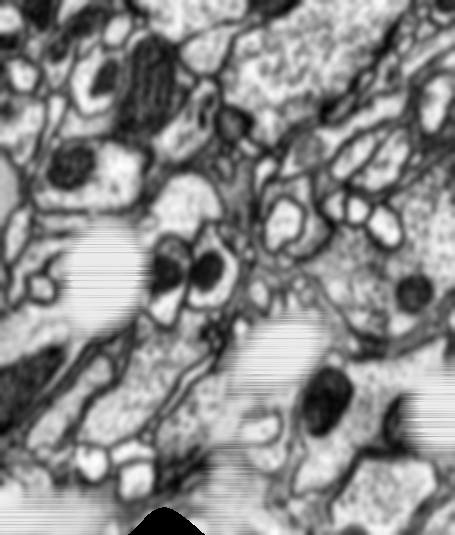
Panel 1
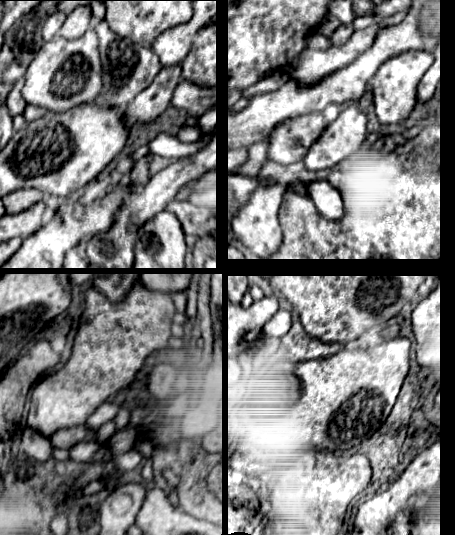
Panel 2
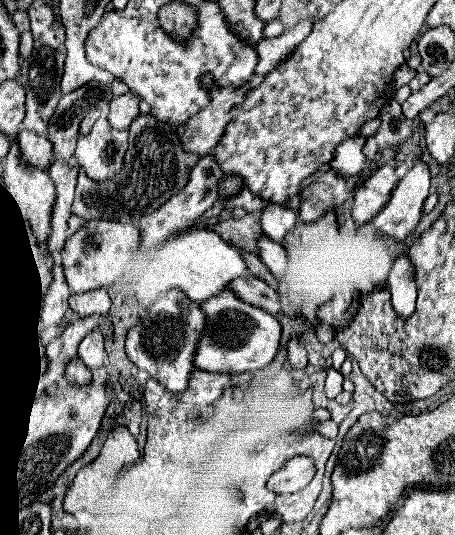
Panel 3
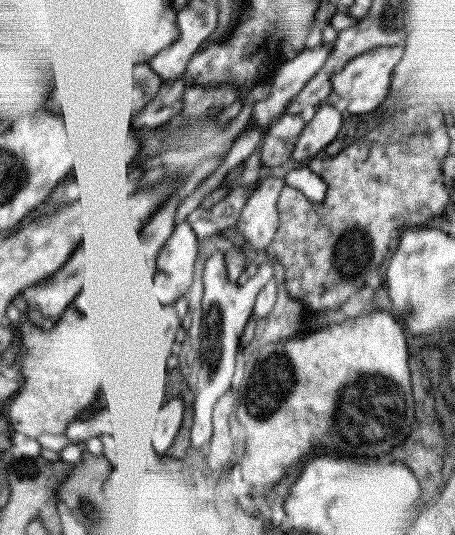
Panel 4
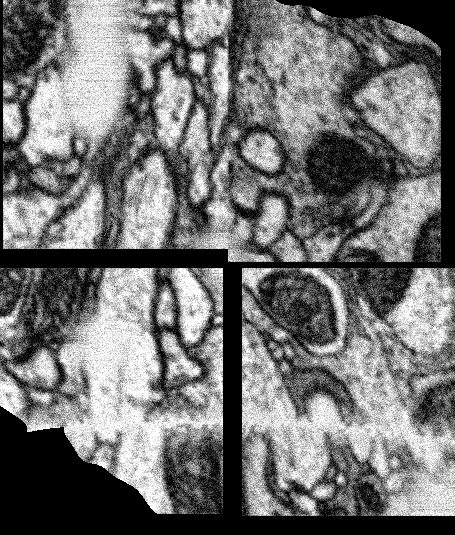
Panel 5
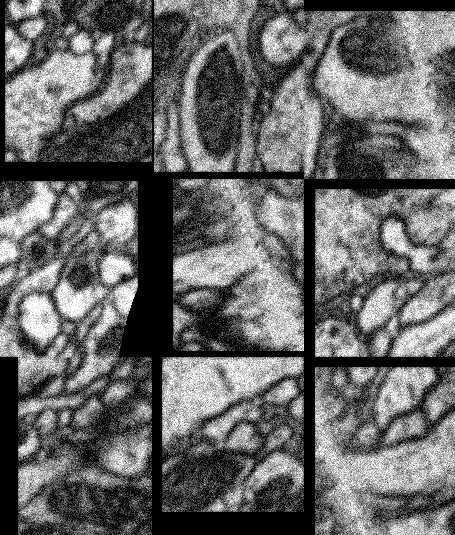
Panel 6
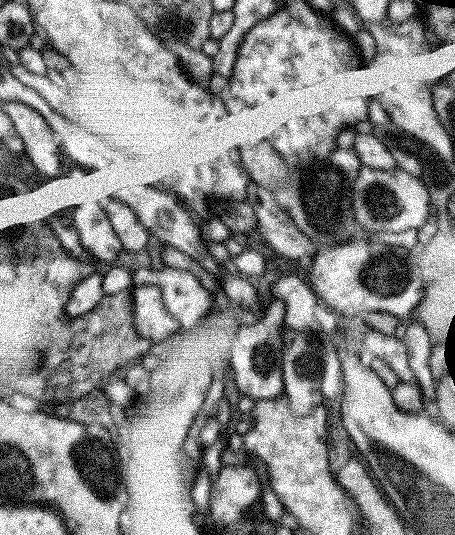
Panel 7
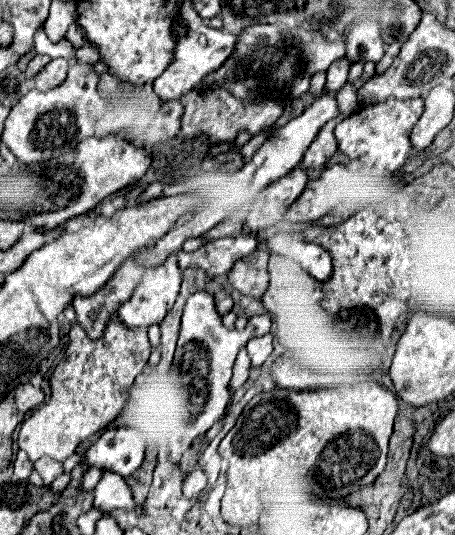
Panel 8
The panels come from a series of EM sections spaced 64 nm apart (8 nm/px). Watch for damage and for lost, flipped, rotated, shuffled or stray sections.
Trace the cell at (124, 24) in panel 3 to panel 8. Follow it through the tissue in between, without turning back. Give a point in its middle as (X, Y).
(132, 25)

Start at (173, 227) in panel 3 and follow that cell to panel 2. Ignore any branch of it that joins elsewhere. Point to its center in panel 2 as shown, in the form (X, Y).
(151, 103)

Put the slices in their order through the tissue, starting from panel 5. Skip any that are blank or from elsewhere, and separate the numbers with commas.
5, 6, 8, 4, 2, 7, 1, 3

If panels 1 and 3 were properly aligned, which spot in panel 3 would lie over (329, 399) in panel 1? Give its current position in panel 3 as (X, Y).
(367, 449)

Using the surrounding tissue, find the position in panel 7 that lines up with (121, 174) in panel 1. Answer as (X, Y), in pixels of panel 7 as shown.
(345, 279)

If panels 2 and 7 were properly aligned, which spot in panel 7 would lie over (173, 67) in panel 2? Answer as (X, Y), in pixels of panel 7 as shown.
(253, 180)

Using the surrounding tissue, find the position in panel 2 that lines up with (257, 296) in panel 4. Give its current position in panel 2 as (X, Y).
(266, 319)

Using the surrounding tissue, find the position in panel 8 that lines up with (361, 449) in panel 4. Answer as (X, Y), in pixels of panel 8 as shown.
(329, 489)

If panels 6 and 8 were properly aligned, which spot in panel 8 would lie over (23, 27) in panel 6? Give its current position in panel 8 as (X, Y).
(104, 479)

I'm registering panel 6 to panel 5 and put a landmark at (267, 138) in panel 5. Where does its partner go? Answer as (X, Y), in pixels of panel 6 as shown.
(382, 234)

